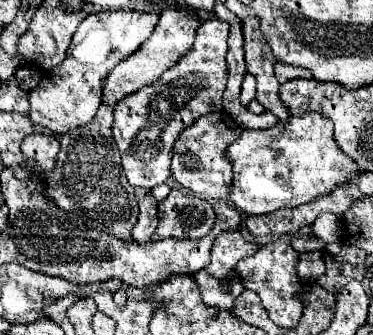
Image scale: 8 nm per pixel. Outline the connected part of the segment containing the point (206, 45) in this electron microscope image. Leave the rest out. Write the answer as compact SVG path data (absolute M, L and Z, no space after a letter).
M218 18L202 22L192 48L168 68L156 84L140 88L116 104L112 136L122 156L124 174L134 188L142 186L152 190L164 184L170 176L170 152L180 130L192 126L192 122L212 110L222 110L228 28L230 26Z

